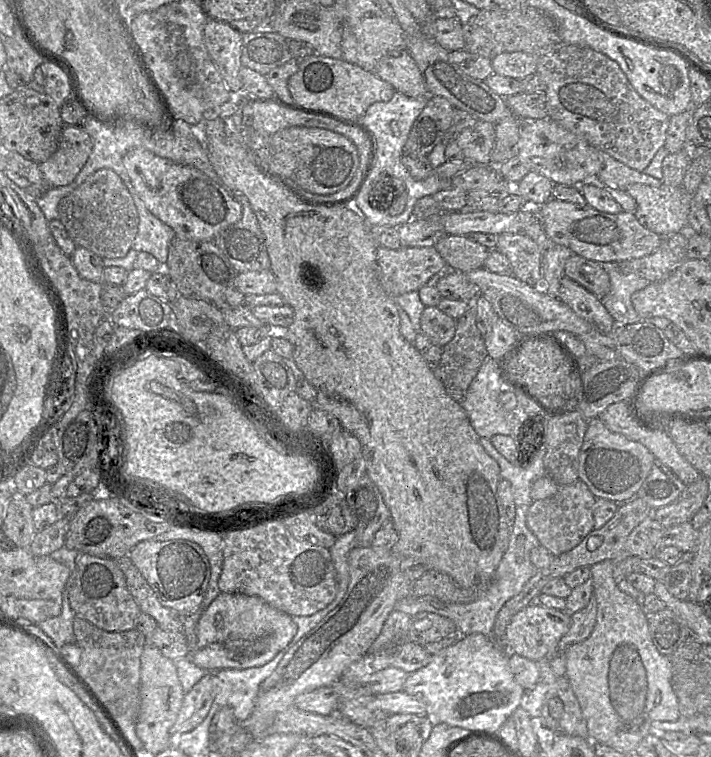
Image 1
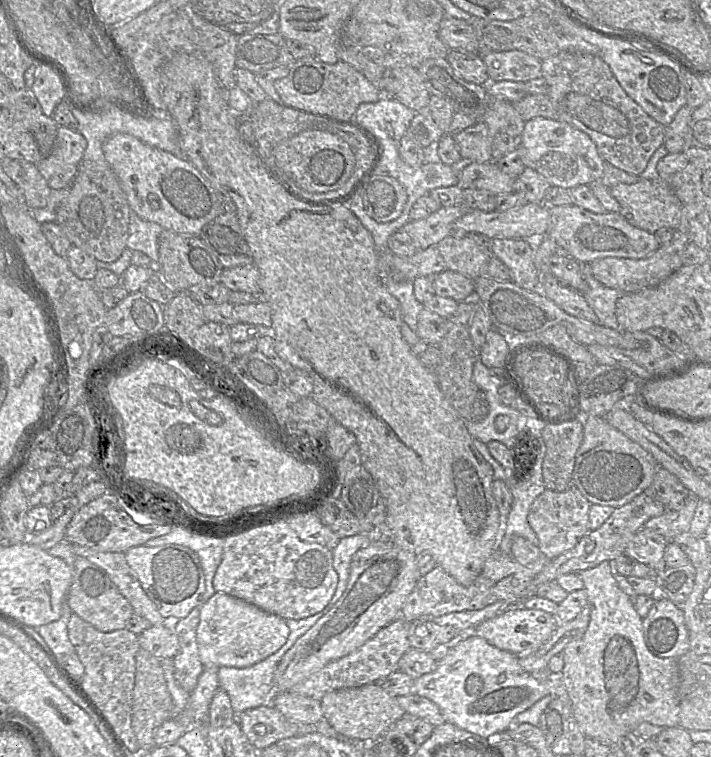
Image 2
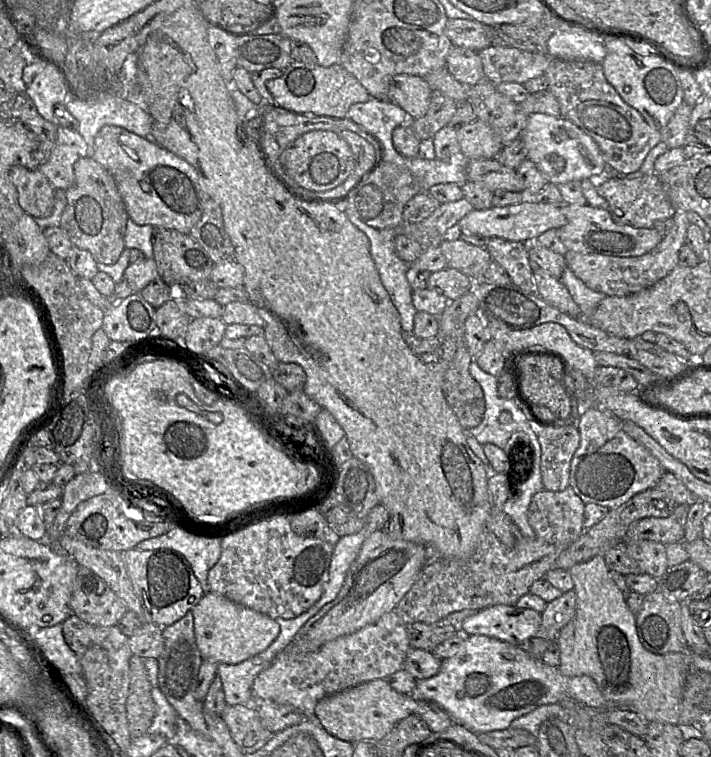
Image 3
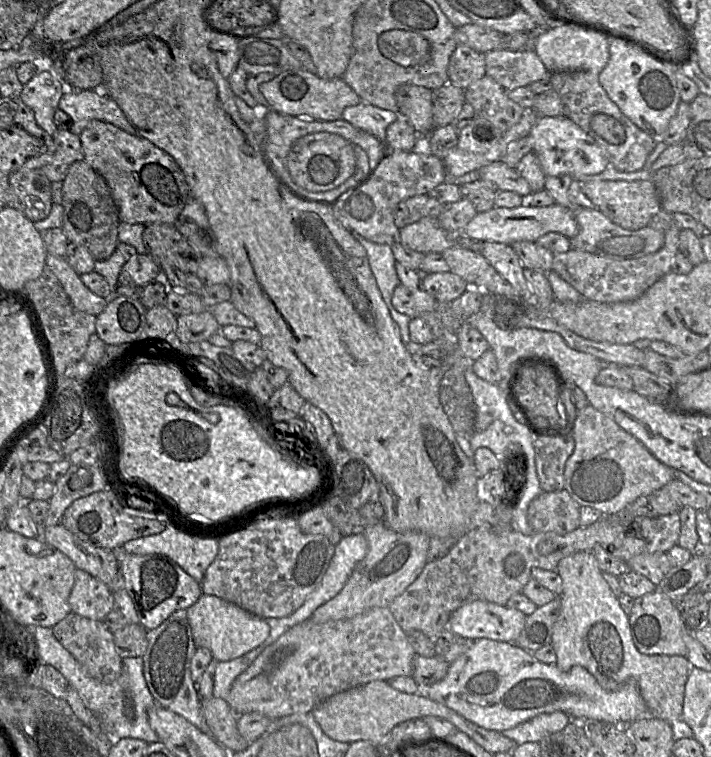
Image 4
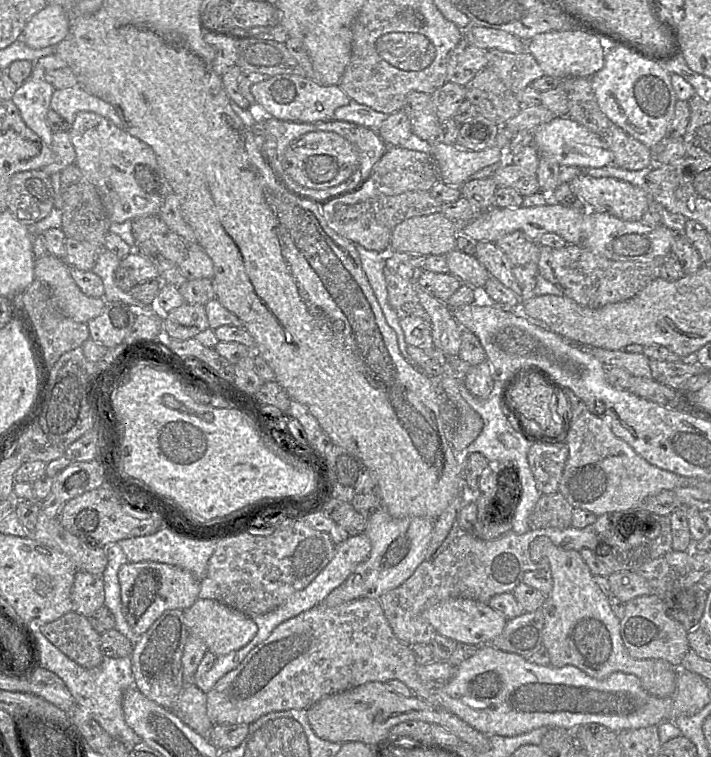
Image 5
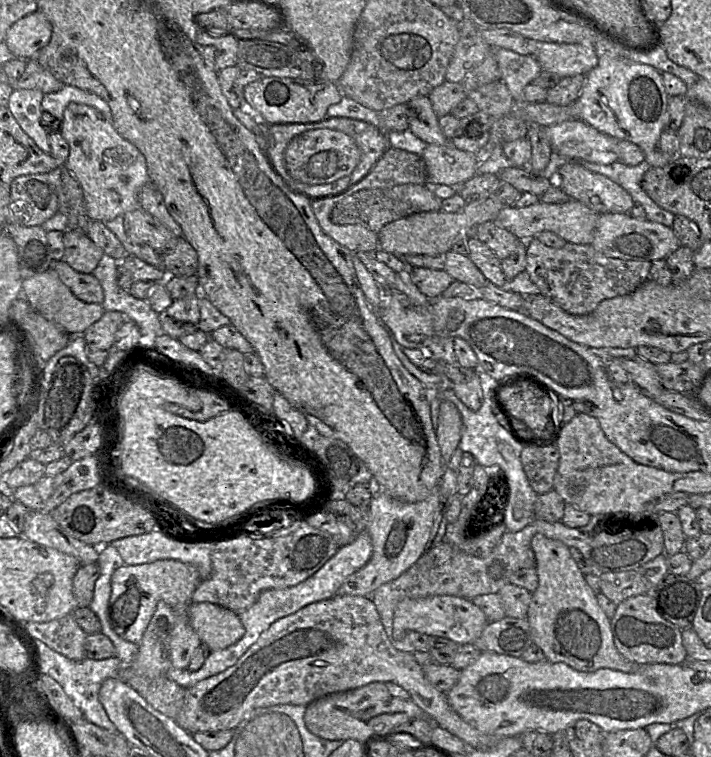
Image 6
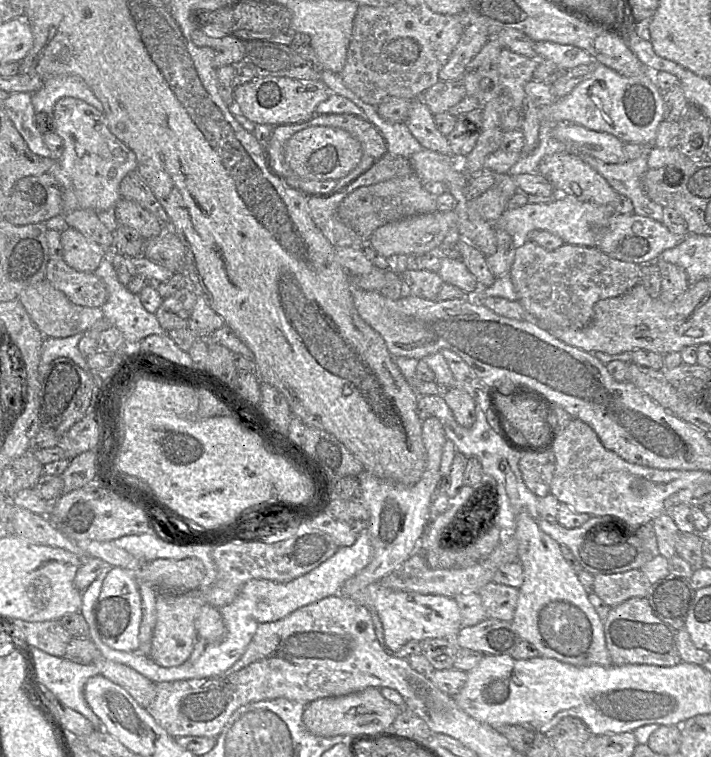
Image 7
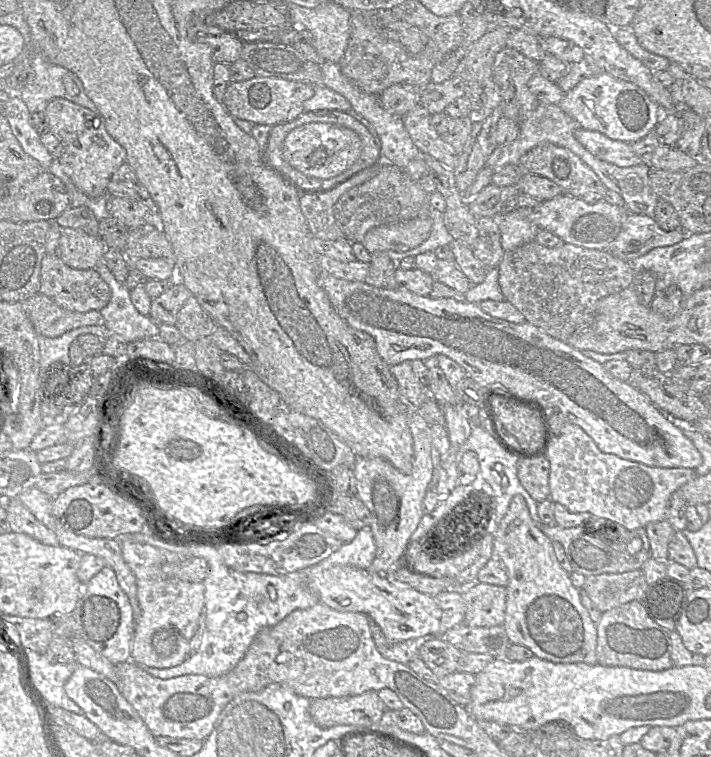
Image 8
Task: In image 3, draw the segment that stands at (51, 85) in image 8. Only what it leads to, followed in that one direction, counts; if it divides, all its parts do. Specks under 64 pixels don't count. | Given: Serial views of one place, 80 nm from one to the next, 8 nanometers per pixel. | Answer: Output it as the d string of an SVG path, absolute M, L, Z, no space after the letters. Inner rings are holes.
M117 94L108 95L91 103L68 97L64 105L77 119L77 131L88 144L88 156L86 157L93 156L94 139L105 125L119 126L149 141L154 141L151 135L151 115L140 105Z

